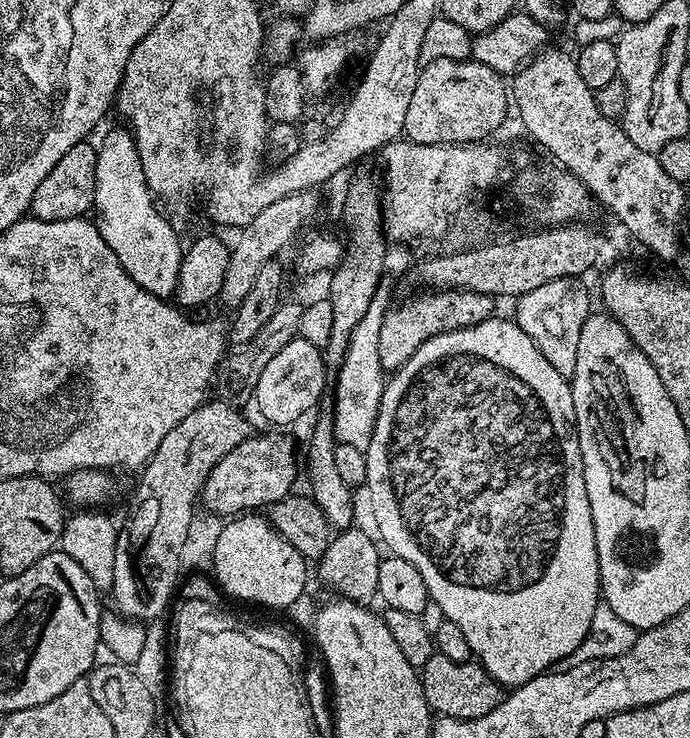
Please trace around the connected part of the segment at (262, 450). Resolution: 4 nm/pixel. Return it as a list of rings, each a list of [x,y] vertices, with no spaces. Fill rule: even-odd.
[[[253,434],[243,440],[234,450],[227,452],[224,457],[212,467],[202,489],[202,504],[212,512],[217,512],[223,518],[232,518],[237,514],[247,513],[249,510],[260,510],[271,506],[283,496],[293,491],[292,483],[296,480],[296,452],[288,440],[279,440],[276,436],[259,436]]]

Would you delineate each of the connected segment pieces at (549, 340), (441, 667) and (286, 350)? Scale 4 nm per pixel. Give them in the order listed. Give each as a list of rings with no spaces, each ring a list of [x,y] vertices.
[[[572,278],[555,280],[546,282],[546,286],[538,286],[538,290],[530,290],[530,294],[522,294],[515,304],[516,325],[531,338],[551,365],[565,369],[568,364],[566,352],[575,353],[582,322],[590,314],[587,290]]]
[[[433,654],[419,673],[420,685],[424,688],[424,697],[433,713],[441,712],[452,720],[475,722],[490,714],[502,699],[501,685],[492,679],[491,674],[479,662],[463,664],[452,656]]]
[[[300,337],[291,340],[270,358],[258,380],[254,401],[261,414],[274,424],[290,424],[320,398],[328,378],[321,349]]]

